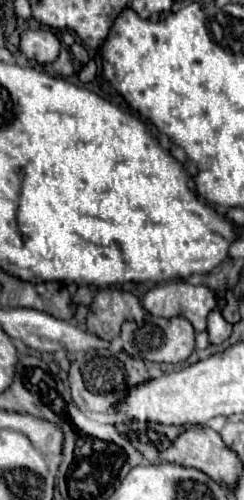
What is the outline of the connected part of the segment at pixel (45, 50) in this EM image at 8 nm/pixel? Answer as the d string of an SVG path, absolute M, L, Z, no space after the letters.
M28 28L20 34L20 50L32 62L50 64L60 52L60 40L50 30Z

